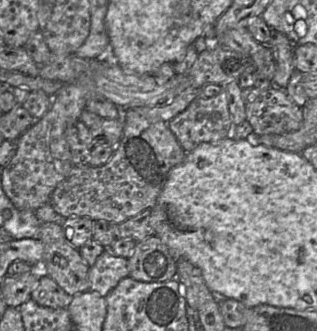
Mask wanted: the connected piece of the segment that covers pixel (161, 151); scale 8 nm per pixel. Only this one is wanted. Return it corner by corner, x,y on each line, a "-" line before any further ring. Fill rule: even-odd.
135,108
122,110
123,135
115,146
110,160
101,166
75,165
66,178
53,191
49,203
54,211
64,219
88,217
93,221
105,220
116,225
151,209
160,194
168,172
182,163
186,152
168,127
168,122
152,121
140,115

